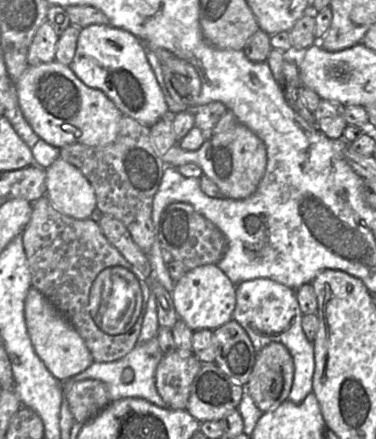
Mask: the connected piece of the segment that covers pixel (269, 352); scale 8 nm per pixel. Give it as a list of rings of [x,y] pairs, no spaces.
[[[271,342],[256,353],[245,391],[265,413],[288,399],[293,377],[294,362],[288,349],[279,342]]]

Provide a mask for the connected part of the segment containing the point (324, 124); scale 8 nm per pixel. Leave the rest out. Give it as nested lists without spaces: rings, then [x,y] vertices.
[[[321,99],[314,112],[317,128],[332,140],[343,139],[345,127],[345,107],[337,101]]]

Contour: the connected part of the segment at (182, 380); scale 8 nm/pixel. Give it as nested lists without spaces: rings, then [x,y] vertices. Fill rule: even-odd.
[[[177,351],[164,354],[155,372],[157,392],[173,410],[186,410],[191,387],[202,363],[192,354],[183,358]]]

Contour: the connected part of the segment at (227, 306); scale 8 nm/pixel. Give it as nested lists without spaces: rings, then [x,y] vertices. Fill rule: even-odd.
[[[215,264],[186,271],[171,292],[176,313],[193,330],[215,330],[232,319],[236,304],[236,286]]]

